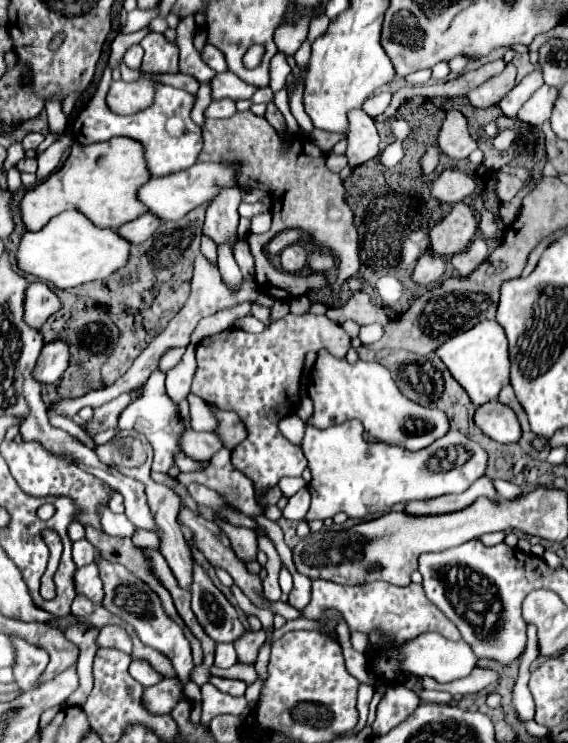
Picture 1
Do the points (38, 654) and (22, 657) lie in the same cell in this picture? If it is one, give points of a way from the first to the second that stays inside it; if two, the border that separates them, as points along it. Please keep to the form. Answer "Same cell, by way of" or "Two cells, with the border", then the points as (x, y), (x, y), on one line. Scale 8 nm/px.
Same cell, by way of (31, 653)

